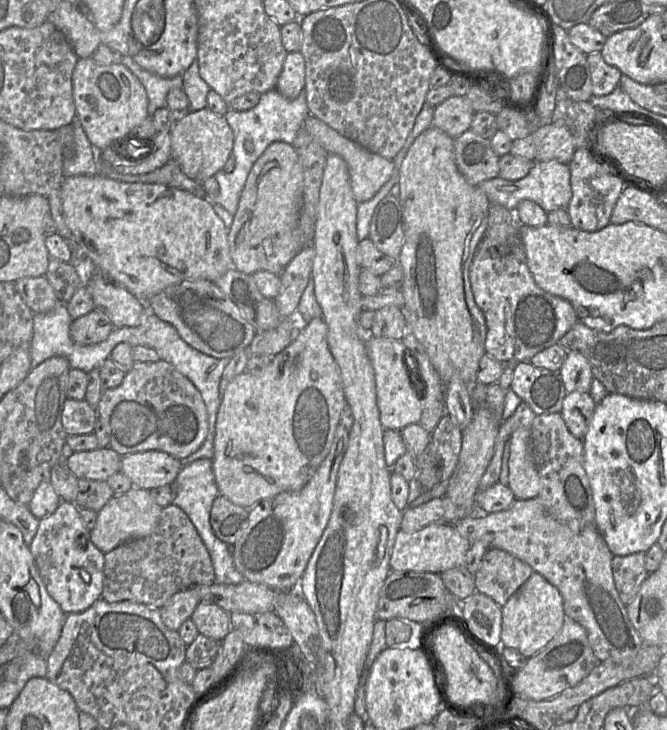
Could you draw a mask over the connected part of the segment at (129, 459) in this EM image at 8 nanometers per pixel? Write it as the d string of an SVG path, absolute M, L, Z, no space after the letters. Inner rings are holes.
M150 450L122 456L120 472L130 479L133 487L152 490L172 484L181 468L179 459Z

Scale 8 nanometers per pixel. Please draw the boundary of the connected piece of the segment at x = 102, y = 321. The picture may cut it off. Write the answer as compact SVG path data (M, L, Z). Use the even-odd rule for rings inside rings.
M94 309L90 313L73 320L70 324L70 338L78 345L92 345L105 341L113 324L101 311Z

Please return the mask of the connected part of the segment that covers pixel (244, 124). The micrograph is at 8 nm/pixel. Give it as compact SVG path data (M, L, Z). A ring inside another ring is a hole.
M305 87L295 99L285 98L276 90L271 90L261 94L259 103L251 110L239 112L229 109L225 118L234 135L232 154L235 158L235 168L231 173L225 173L221 170L215 175L219 184L219 193L217 196L210 198L211 205L212 203L218 203L234 216L247 178L255 162L274 142L292 144L308 115L310 113L306 102Z

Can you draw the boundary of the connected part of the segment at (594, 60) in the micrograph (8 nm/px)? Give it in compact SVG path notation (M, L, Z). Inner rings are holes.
M593 51L587 54L590 67L592 95L604 96L610 94L620 82L622 72L605 62L601 51Z

